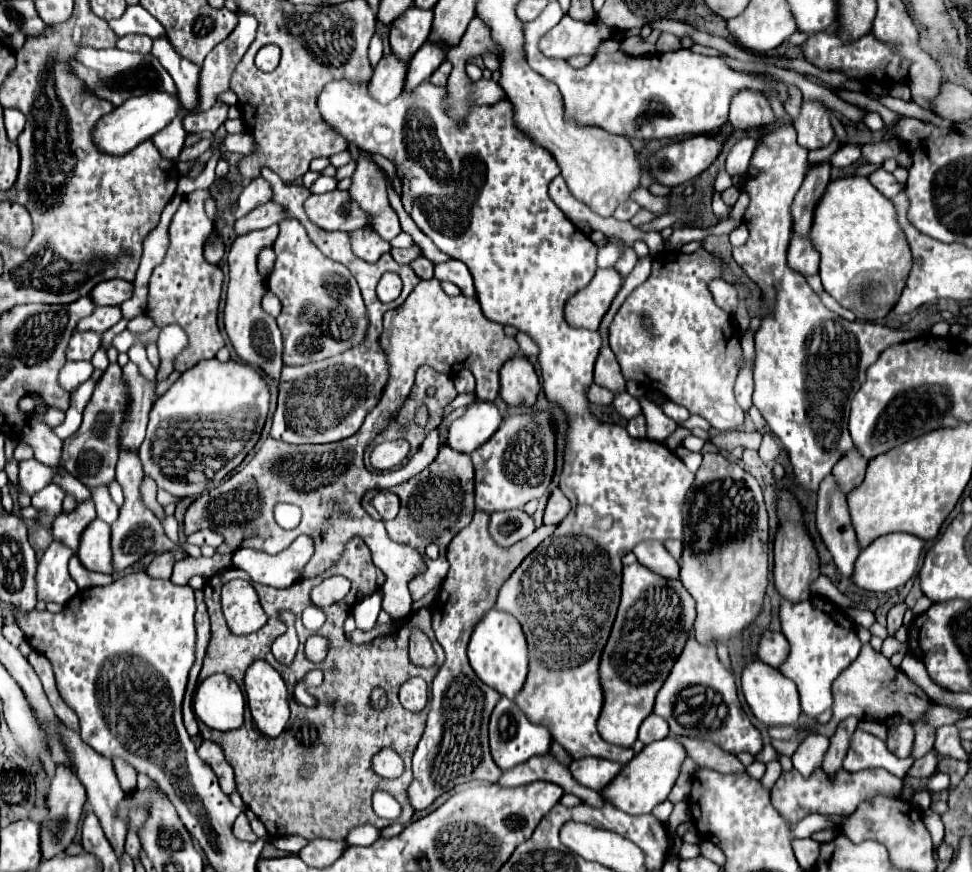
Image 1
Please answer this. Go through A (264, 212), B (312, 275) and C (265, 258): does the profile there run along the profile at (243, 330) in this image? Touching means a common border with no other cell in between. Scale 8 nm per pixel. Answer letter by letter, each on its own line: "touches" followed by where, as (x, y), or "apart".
A: touches (258, 229)
B: touches (282, 341)
C: touches (257, 261)

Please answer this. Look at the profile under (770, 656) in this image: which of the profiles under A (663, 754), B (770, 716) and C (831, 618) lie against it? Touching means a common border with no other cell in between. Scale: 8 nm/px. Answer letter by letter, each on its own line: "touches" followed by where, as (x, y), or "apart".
A: apart
B: touches (767, 664)
C: touches (789, 649)

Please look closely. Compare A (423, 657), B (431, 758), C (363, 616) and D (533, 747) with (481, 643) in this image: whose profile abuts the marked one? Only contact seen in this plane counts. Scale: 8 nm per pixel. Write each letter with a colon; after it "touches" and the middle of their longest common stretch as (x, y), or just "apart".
A: apart
B: touches (469, 660)
C: apart
D: touches (508, 697)

